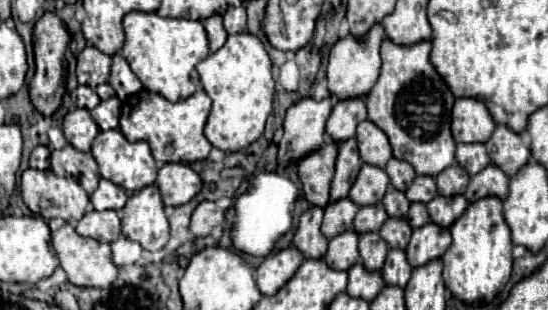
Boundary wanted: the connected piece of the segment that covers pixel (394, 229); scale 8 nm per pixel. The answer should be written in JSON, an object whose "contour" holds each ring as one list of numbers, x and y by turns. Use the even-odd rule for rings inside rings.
{"contour":[[387,218,387,222,379,230,379,234,391,248,403,248,403,250,407,248,411,232,413,230,405,218]]}

